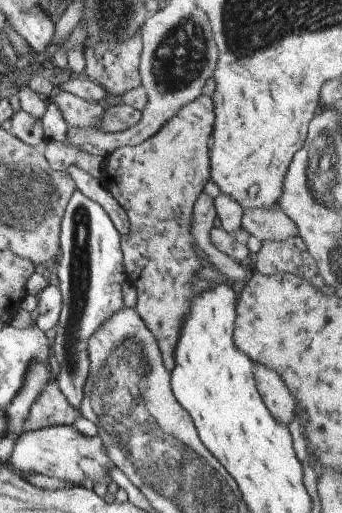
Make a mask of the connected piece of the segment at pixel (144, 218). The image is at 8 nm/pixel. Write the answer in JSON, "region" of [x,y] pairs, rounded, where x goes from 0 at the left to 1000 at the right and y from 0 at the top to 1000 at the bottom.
{"region":[[[576,187],[418,279],[360,285],[319,298],[304,310],[289,347],[295,361],[368,411],[377,454],[351,462],[360,526],[368,528],[374,550],[401,569],[392,604],[456,661],[477,712],[494,725],[509,713],[506,690],[535,616],[550,608],[556,579],[576,567],[550,550],[573,542],[567,532],[591,520],[567,491],[573,476],[553,448],[567,392],[594,374],[596,357],[611,349],[611,290],[602,281],[617,265],[623,234],[617,187]]]}

